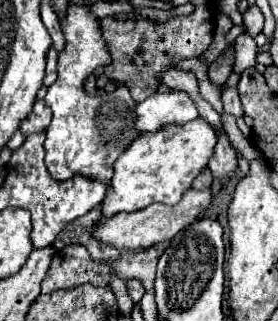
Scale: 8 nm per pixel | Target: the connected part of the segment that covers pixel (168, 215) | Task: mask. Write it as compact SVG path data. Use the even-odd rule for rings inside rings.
M190 188L182 200L176 206L164 206L164 204L152 204L144 210L136 210L136 212L120 212L108 220L100 220L94 236L102 242L110 242L114 244L118 250L144 250L150 248L158 242L170 242L182 228L190 226L212 202L212 192L210 190L194 190Z

